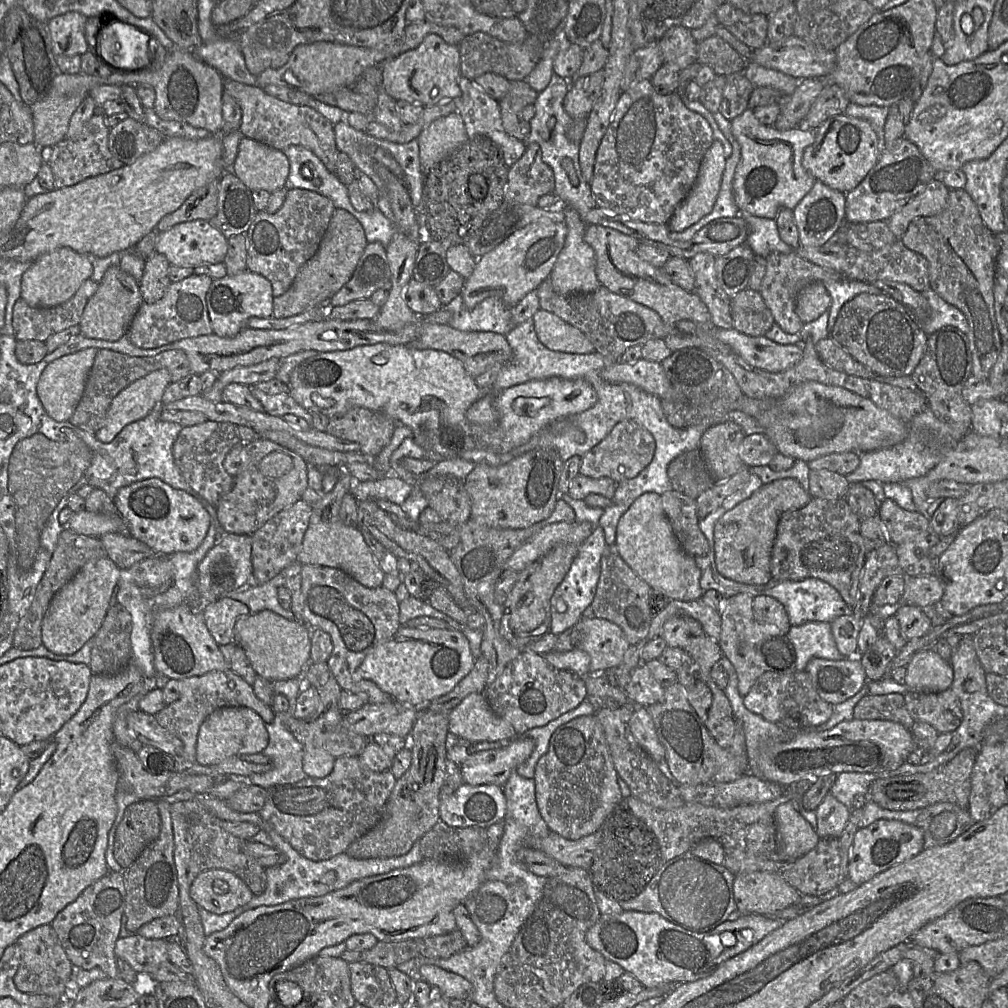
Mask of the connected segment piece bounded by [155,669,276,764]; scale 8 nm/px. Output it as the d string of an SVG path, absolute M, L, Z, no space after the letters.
M230 669L211 671L201 676L180 680L180 692L179 698L166 705L155 715L155 718L163 728L181 740L183 744L181 759L188 764L196 762L197 735L201 724L216 709L248 707L254 710L265 723L273 722L276 716L272 707L258 699L252 686Z

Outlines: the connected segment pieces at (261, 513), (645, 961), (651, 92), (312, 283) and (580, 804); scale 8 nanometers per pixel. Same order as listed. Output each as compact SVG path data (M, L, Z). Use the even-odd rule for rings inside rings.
M264 438L242 445L244 452L241 455L240 471L234 477L231 491L219 500L215 510L217 519L226 533L253 535L277 513L301 500L309 487L309 465L297 453ZM272 452L283 453L292 459L292 469L279 478L266 478L259 470L261 460Z
M622 911L615 915L601 915L586 932L585 940L606 960L615 962L633 975L643 988L674 987L708 977L722 963L748 950L785 921L735 912L713 930L695 933L669 922L658 913Z
M645 79L632 85L622 92L611 117L611 122L597 150L593 178L589 183L597 206L622 216L628 216L633 220L652 224L668 224L675 210L692 190L698 176L701 161L714 140L713 131L708 121L702 115L688 109L677 92L666 95L659 94L650 79Z
M336 208L317 253L298 271L291 287L273 299L273 318L295 316L328 302L352 277L368 242L360 222L351 213Z
M595 715L581 716L559 726L552 734L547 752L535 767L535 796L539 812L550 831L578 840L597 831L623 800L603 727Z

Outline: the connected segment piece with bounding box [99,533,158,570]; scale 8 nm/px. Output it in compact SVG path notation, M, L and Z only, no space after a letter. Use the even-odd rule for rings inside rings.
M106 533L99 537L106 556L120 569L128 569L135 563L158 555L145 543L126 533Z

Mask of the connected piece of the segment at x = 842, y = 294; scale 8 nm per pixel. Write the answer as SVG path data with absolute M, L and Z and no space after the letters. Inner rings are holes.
M827 280L823 282L827 291L829 292L832 303L829 309L830 316L828 319L829 335L833 330L835 321L839 314L841 307L852 298L862 294L886 294L883 290L878 289L870 283L857 280Z

